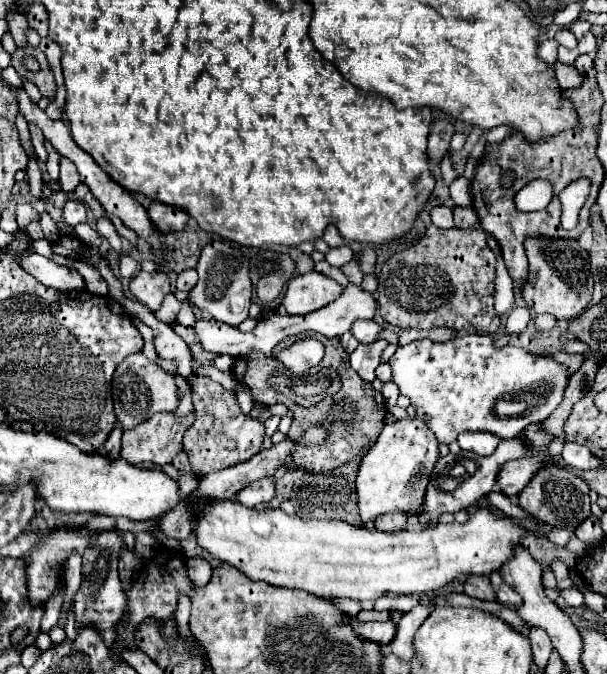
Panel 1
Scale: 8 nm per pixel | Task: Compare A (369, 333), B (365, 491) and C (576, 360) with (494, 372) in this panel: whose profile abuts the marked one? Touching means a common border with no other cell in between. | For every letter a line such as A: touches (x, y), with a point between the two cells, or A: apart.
A: apart
B: touches (429, 428)
C: touches (560, 363)

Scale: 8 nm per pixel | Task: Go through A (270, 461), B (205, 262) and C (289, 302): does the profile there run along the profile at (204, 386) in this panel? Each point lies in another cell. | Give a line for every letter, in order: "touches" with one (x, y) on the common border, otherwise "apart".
A: touches (231, 465)
B: apart
C: apart

